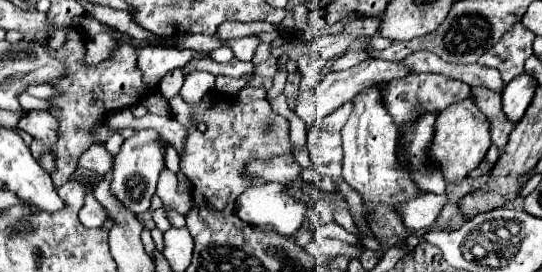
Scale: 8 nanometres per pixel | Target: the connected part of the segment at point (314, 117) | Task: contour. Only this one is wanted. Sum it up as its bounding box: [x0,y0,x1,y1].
[295,57,411,127]

